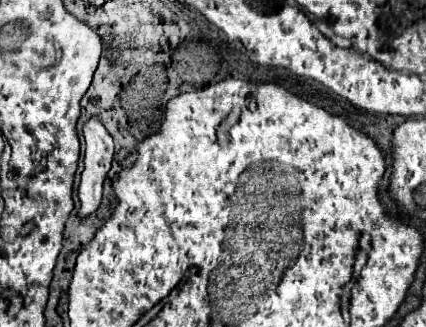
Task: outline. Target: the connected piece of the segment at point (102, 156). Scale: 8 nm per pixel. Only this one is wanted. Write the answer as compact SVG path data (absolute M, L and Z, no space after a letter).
M90 118L86 122L84 140L86 140L86 150L84 150L84 172L78 186L78 198L80 198L78 218L86 218L100 206L102 184L114 156L112 136L98 118Z

